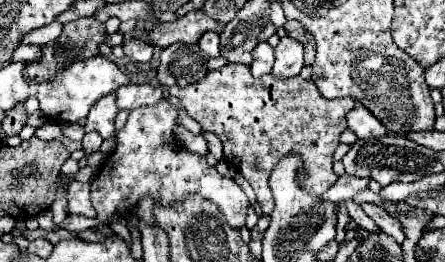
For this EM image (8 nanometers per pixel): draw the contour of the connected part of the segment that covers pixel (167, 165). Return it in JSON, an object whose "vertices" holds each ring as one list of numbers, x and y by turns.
{"vertices":[[165,98,155,106,131,110,125,128,115,134,115,152,107,158,107,162,90,184,90,198,97,216,87,218,69,214,63,222,63,228,83,232,85,228,109,224,111,218,115,218,123,208,135,208,145,196,151,196,155,204,169,208,183,202,189,194,207,194,207,200,219,206,227,224,235,230,241,230,245,226,249,206,245,192,233,180,223,178,215,168,209,168,203,156,197,156,185,146,177,144,177,138,173,134,177,116,177,108,173,108]]}

